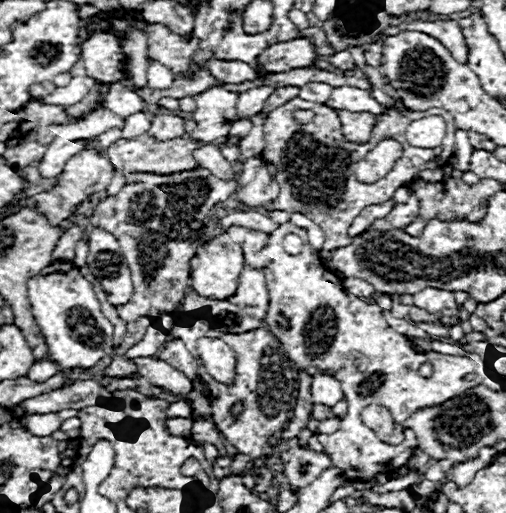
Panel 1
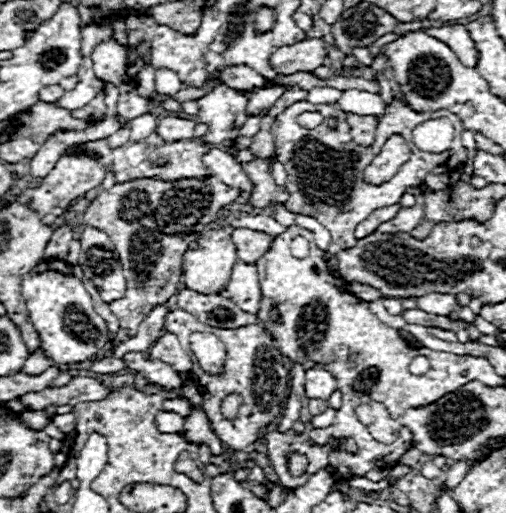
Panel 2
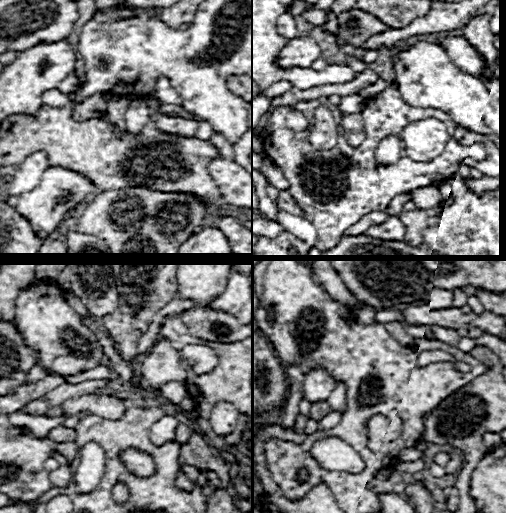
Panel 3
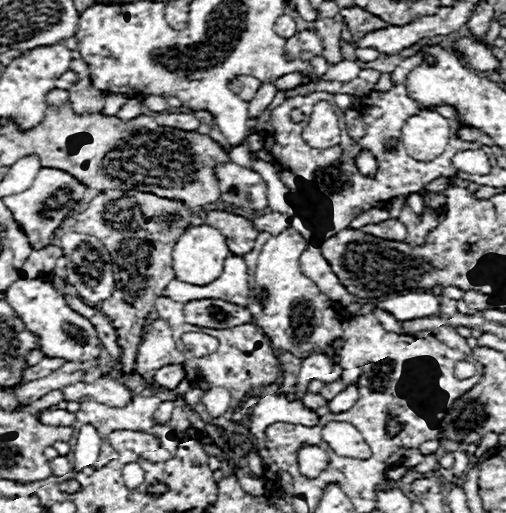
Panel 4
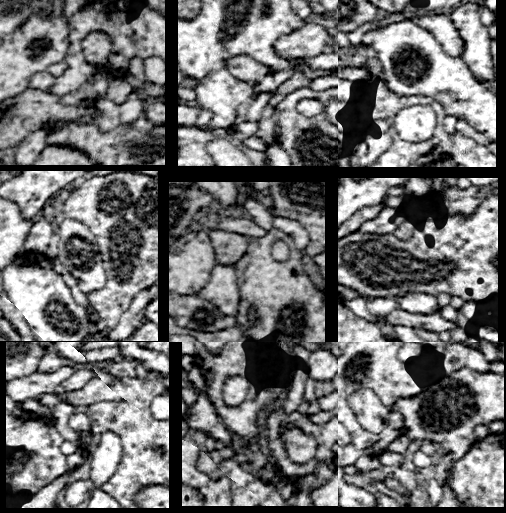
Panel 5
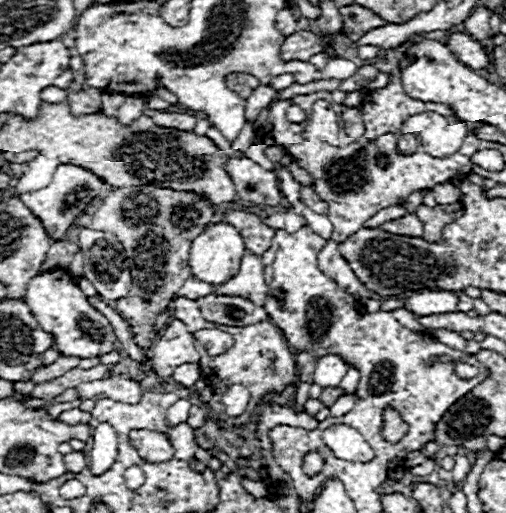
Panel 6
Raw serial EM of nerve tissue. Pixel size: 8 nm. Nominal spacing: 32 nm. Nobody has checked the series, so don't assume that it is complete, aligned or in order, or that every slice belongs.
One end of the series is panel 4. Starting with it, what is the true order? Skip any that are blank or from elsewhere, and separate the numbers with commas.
4, 6, 3, 5, 2, 1

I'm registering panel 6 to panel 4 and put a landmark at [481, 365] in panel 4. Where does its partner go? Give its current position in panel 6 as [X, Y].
[482, 368]

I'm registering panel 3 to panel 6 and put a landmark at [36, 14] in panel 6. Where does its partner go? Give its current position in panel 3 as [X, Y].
[41, 17]

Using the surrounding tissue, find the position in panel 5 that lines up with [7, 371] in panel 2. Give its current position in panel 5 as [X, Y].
[20, 372]

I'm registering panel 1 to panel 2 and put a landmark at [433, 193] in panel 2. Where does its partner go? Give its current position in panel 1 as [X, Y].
[426, 189]

